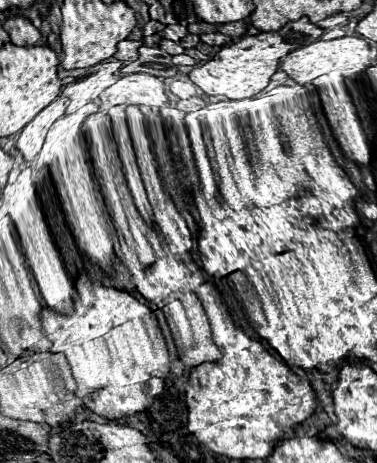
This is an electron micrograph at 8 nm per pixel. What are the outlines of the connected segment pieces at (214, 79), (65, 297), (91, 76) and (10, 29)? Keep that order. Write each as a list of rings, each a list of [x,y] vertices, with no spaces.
[[[300,18],[296,22],[288,22],[278,32],[260,32],[256,36],[242,36],[238,42],[224,46],[212,60],[194,68],[188,76],[208,96],[220,96],[230,100],[252,98],[268,86],[272,74],[278,70],[278,62],[282,56],[300,46],[316,42],[322,36],[322,32],[324,30],[312,24],[308,18]]]
[[[22,170],[20,176],[16,178],[16,182],[8,184],[2,192],[2,200],[4,200],[4,210],[6,214],[14,220],[16,224],[16,230],[18,230],[18,236],[20,236],[20,244],[24,248],[24,254],[26,254],[26,260],[32,268],[32,274],[40,286],[40,292],[42,292],[42,298],[44,302],[48,304],[48,308],[52,308],[54,312],[60,312],[60,314],[70,314],[72,312],[72,290],[74,290],[74,284],[62,264],[62,258],[56,250],[56,244],[50,236],[50,230],[46,226],[46,220],[44,220],[44,214],[42,214],[42,208],[40,208],[40,202],[36,198],[36,186],[32,182],[32,172],[30,170]]]
[[[110,58],[108,62],[70,72],[72,80],[68,80],[62,88],[62,96],[66,96],[72,102],[70,112],[88,102],[94,102],[108,86],[112,86],[120,78],[120,66],[120,60]]]
[[[14,16],[4,22],[4,30],[10,36],[10,42],[16,46],[36,46],[40,42],[40,32],[24,16]]]

